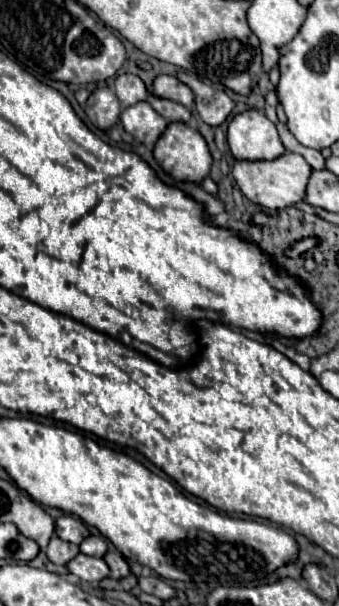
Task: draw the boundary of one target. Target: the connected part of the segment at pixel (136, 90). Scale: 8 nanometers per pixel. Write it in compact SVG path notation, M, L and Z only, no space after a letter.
M119 74L113 82L113 88L115 88L115 94L123 108L129 108L137 102L147 100L147 88L145 88L143 80L135 74Z

